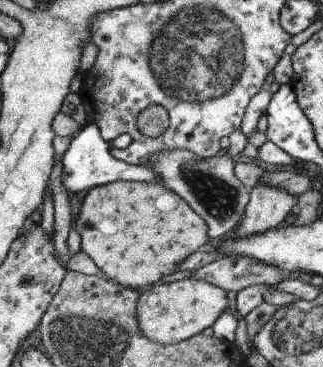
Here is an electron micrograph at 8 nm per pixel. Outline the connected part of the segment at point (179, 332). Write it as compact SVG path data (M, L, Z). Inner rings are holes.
M189 278L153 286L139 295L137 320L139 330L145 338L161 344L177 344L213 326L229 308L227 291L207 281Z

